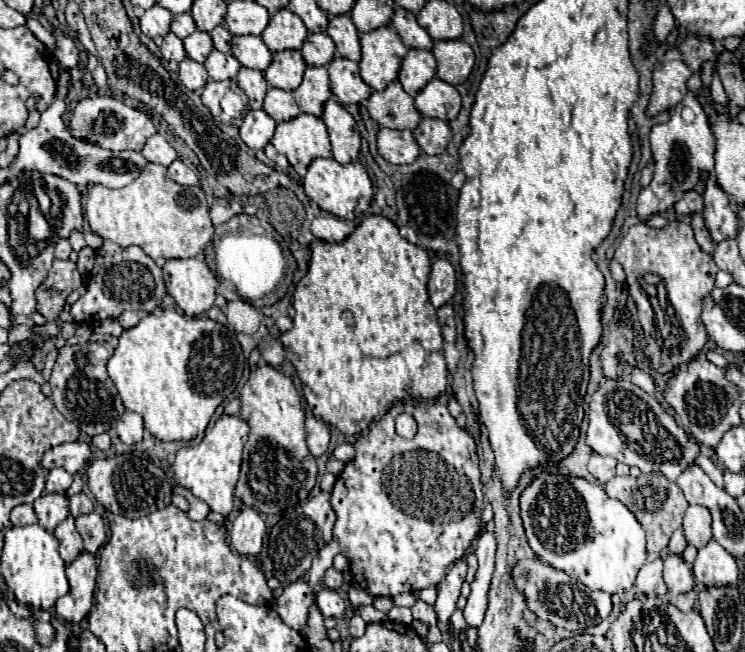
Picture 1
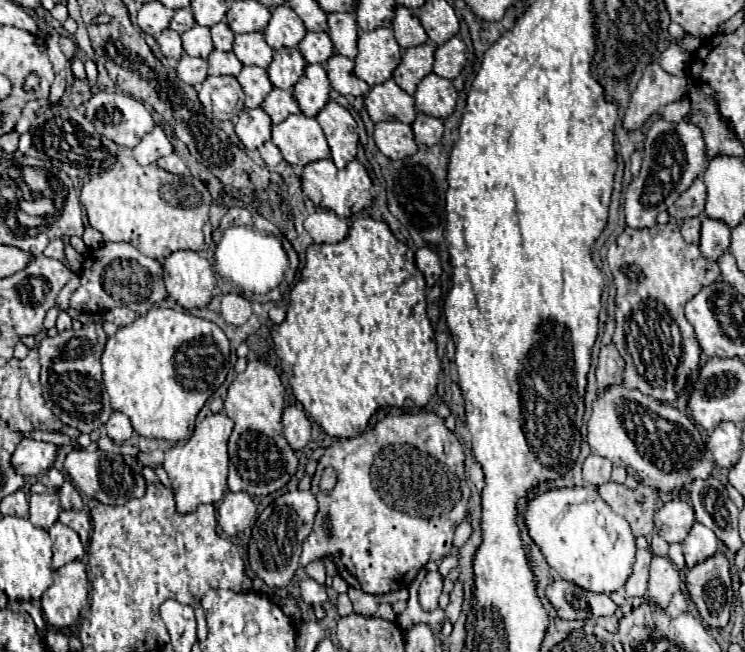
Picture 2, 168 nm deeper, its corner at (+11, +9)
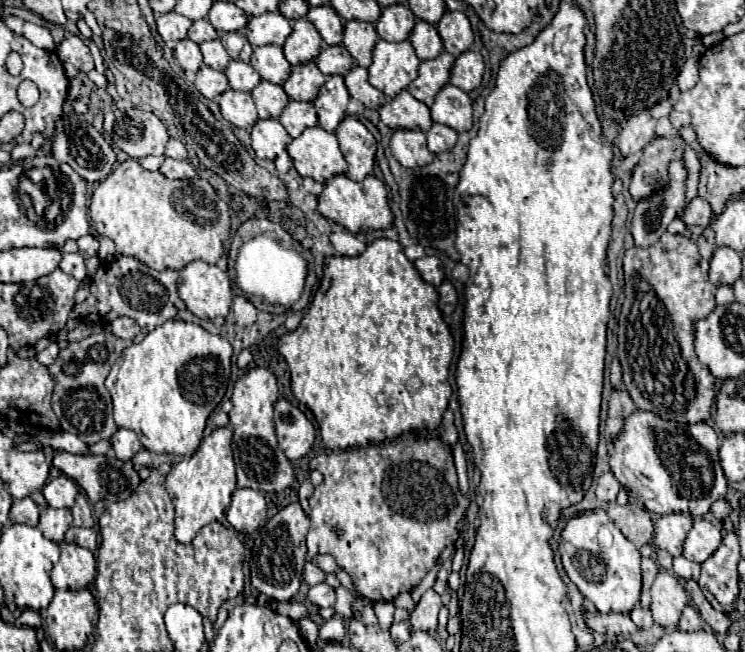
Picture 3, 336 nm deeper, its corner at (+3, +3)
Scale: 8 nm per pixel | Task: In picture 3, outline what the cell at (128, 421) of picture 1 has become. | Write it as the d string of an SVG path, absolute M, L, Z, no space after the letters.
M120 428L120 430L112 436L110 442L112 442L112 450L114 450L116 458L118 458L118 460L124 460L124 462L132 460L134 454L138 454L138 452L142 450L142 444L140 444L136 432L126 430L126 428Z

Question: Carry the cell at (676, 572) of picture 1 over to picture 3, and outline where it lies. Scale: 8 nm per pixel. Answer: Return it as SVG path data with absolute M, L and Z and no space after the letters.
M660 572L652 584L652 616L664 628L676 628L682 610L688 606L688 594L680 580L668 572Z

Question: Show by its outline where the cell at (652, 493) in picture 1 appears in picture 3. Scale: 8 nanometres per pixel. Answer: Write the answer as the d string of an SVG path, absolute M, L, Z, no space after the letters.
M610 504L608 516L614 520L614 524L622 530L622 534L634 542L638 548L652 542L654 536L654 524L650 518L650 512L640 508L640 504Z

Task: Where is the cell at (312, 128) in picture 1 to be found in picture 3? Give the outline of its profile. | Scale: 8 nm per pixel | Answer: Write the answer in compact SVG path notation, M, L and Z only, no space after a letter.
M320 126L306 128L288 144L288 154L300 176L308 176L320 184L332 176L346 174L346 160L338 148L334 134Z

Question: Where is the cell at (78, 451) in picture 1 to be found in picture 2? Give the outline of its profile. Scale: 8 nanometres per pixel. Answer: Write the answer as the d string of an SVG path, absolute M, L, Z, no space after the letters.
M24 438L12 454L12 466L16 466L16 472L24 474L26 478L34 478L54 464L58 450L60 446L52 442Z

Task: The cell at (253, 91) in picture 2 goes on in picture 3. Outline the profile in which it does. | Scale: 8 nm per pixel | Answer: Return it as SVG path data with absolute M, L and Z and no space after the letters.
M262 80L252 90L252 98L256 102L256 108L258 108L258 114L262 120L264 118L278 118L282 114L282 110L286 108L286 104L290 102L290 98L282 90L282 86L268 84L266 80Z

